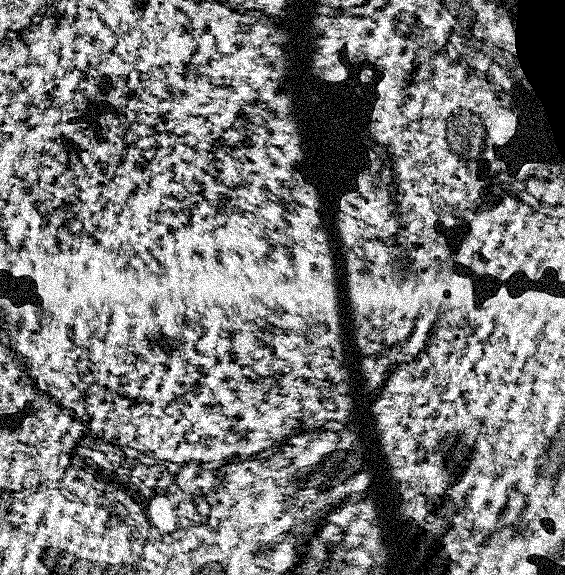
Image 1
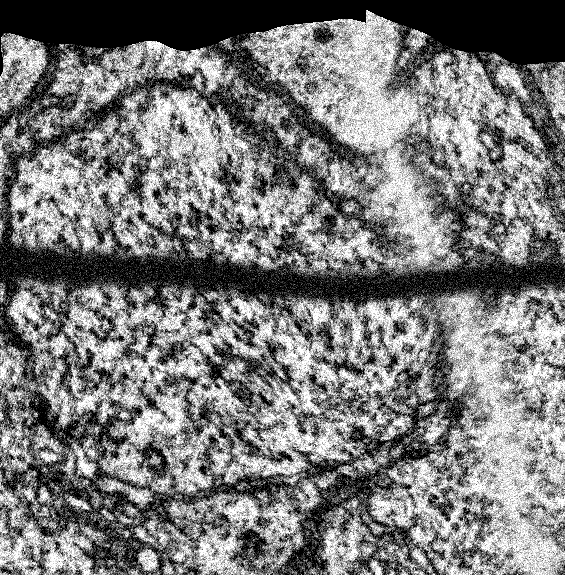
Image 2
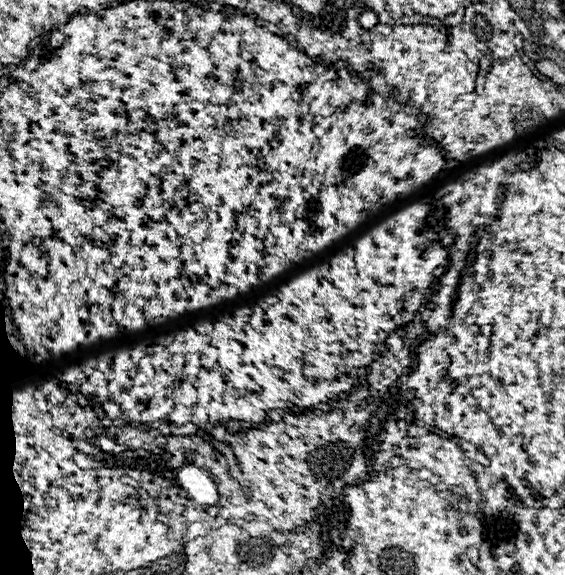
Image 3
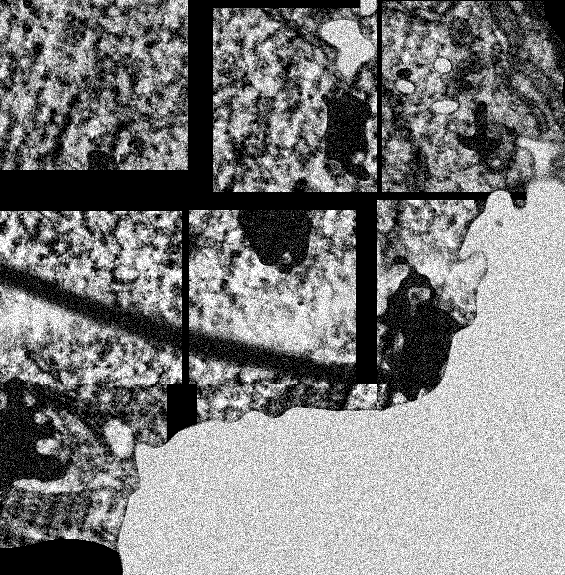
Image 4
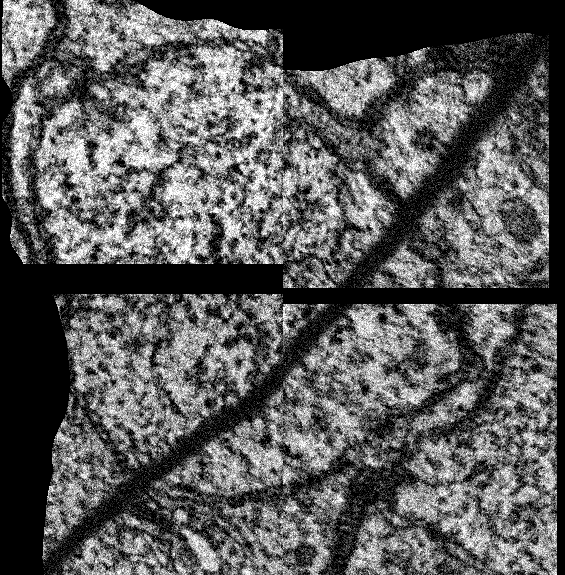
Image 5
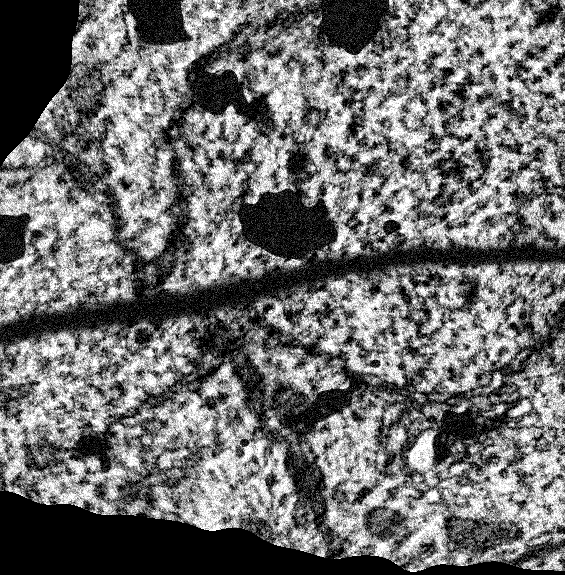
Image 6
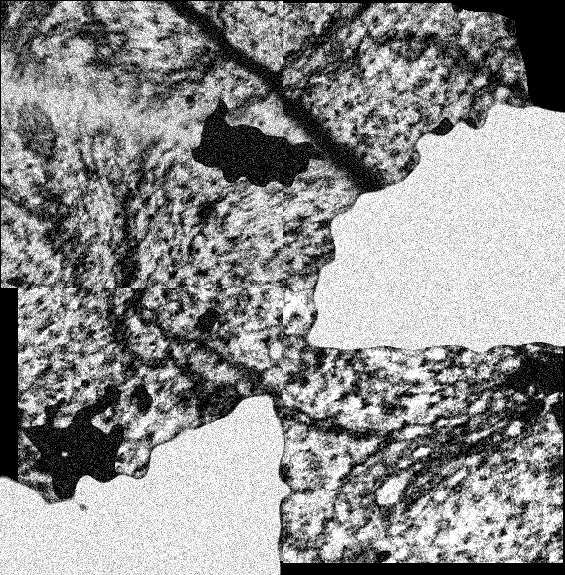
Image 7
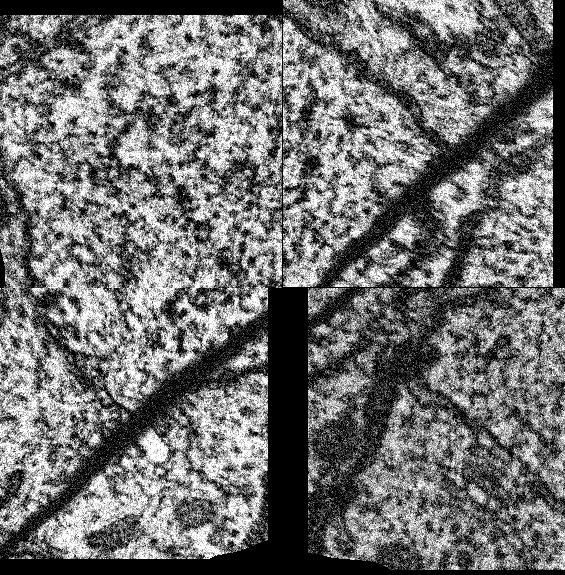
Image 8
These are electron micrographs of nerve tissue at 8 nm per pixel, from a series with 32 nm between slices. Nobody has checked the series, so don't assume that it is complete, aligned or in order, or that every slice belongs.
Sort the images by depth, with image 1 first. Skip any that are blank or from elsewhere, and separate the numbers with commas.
1, 4, 3, 6, 8, 5, 7, 2

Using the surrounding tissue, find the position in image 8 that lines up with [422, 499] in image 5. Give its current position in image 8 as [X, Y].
[447, 375]

